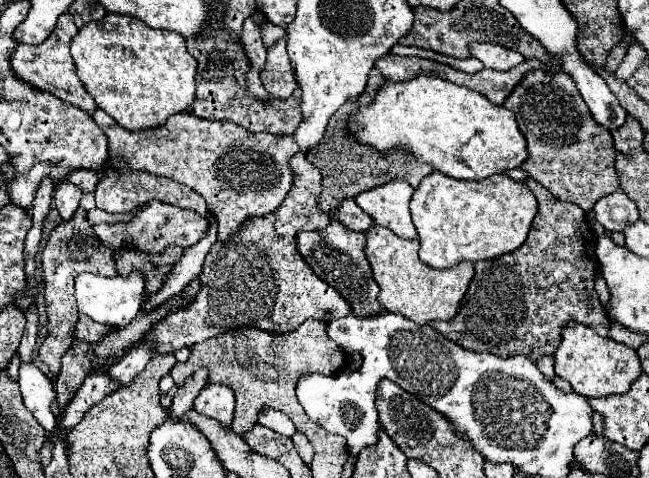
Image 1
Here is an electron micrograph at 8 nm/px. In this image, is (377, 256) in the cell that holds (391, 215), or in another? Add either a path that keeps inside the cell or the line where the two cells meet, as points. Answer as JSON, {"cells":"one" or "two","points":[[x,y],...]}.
{"cells":"two","points":[[374,224],[390,229],[397,237],[402,237],[403,239],[413,240],[418,238]]}

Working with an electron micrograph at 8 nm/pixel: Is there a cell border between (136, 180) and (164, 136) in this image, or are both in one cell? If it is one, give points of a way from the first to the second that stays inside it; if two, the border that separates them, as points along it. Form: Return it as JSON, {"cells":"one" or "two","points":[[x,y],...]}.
{"cells":"two","points":[[125,166],[130,168],[130,170],[148,171],[155,175],[170,177],[195,191]]}

